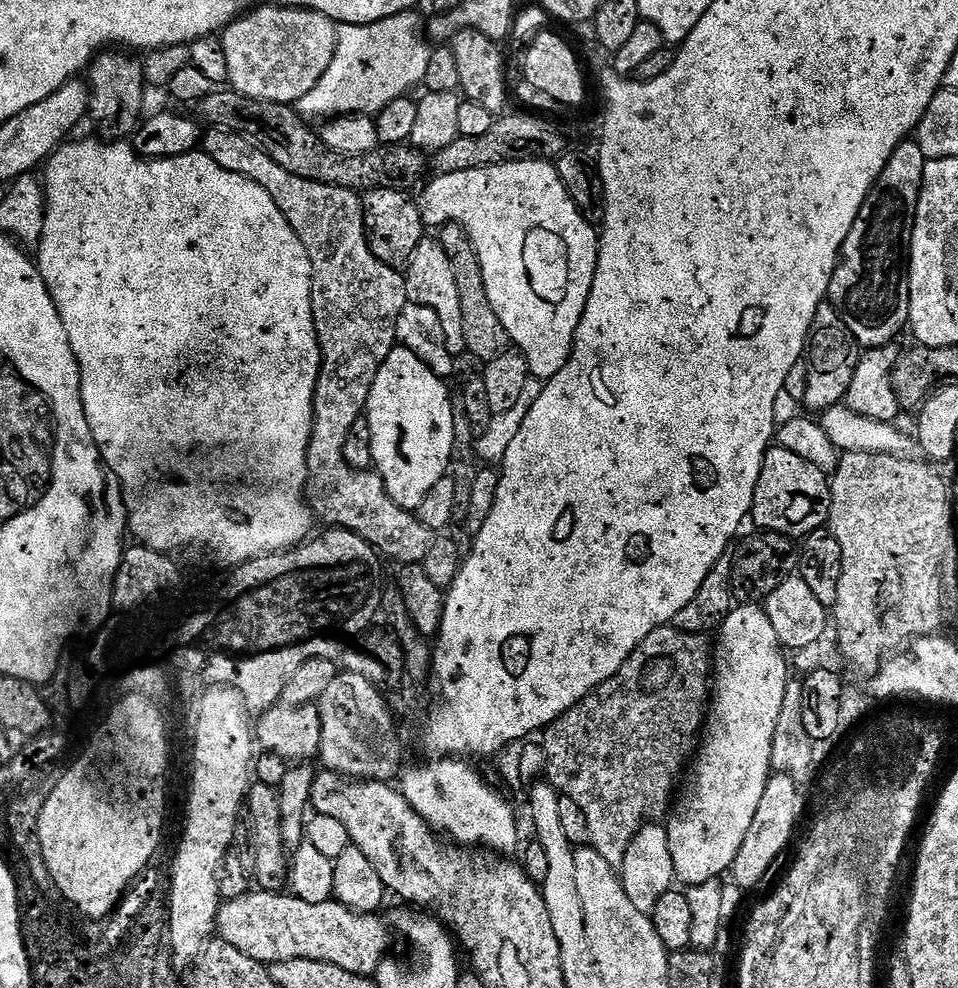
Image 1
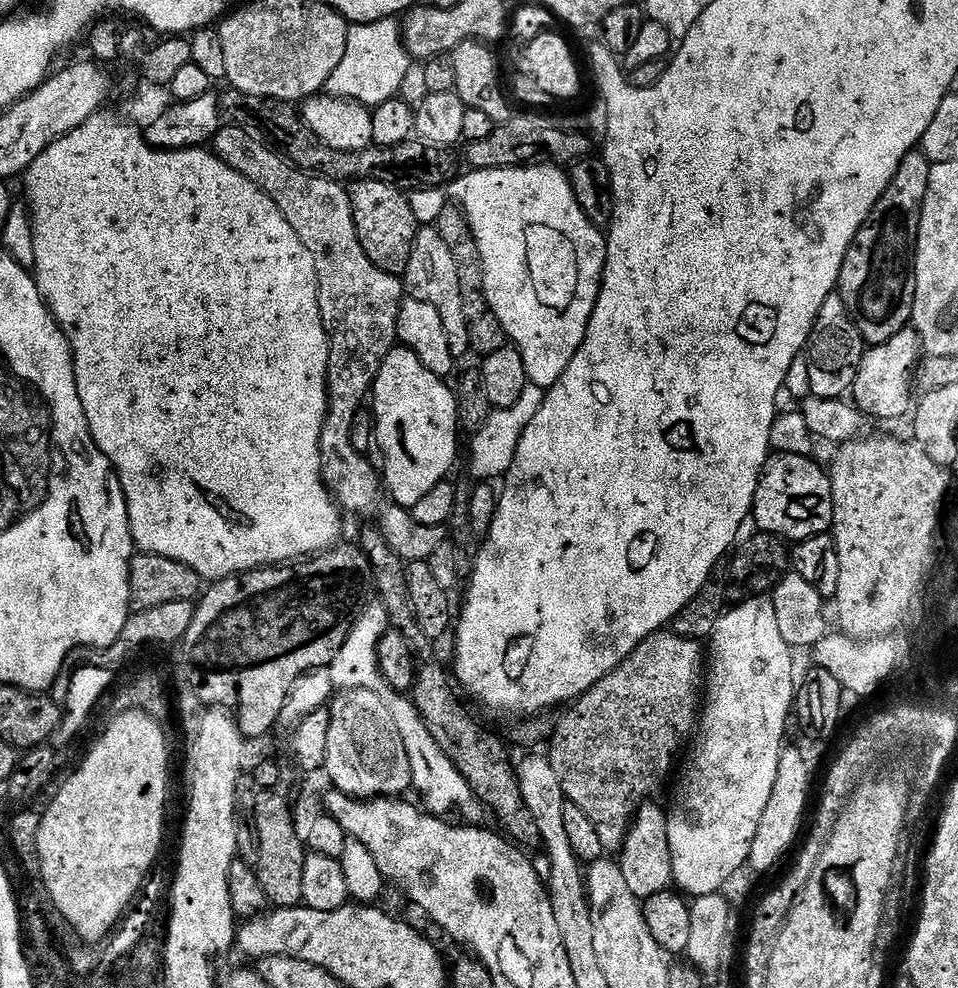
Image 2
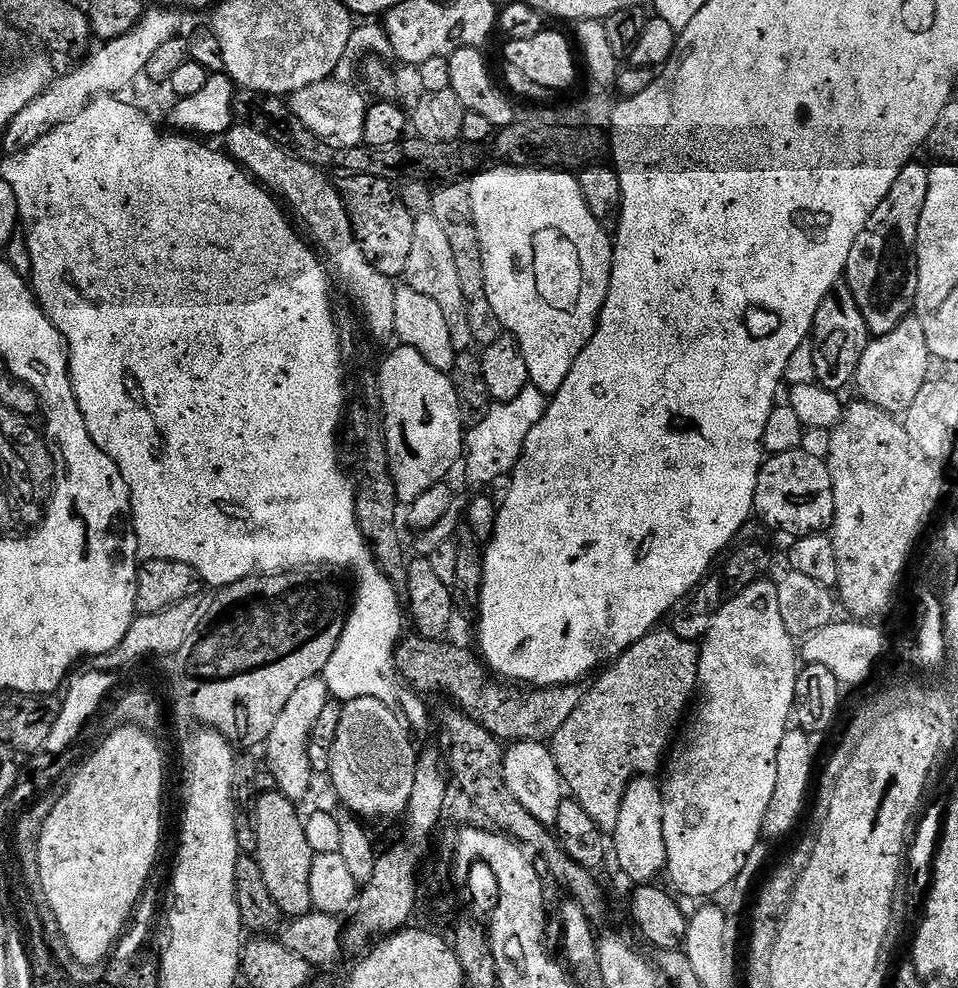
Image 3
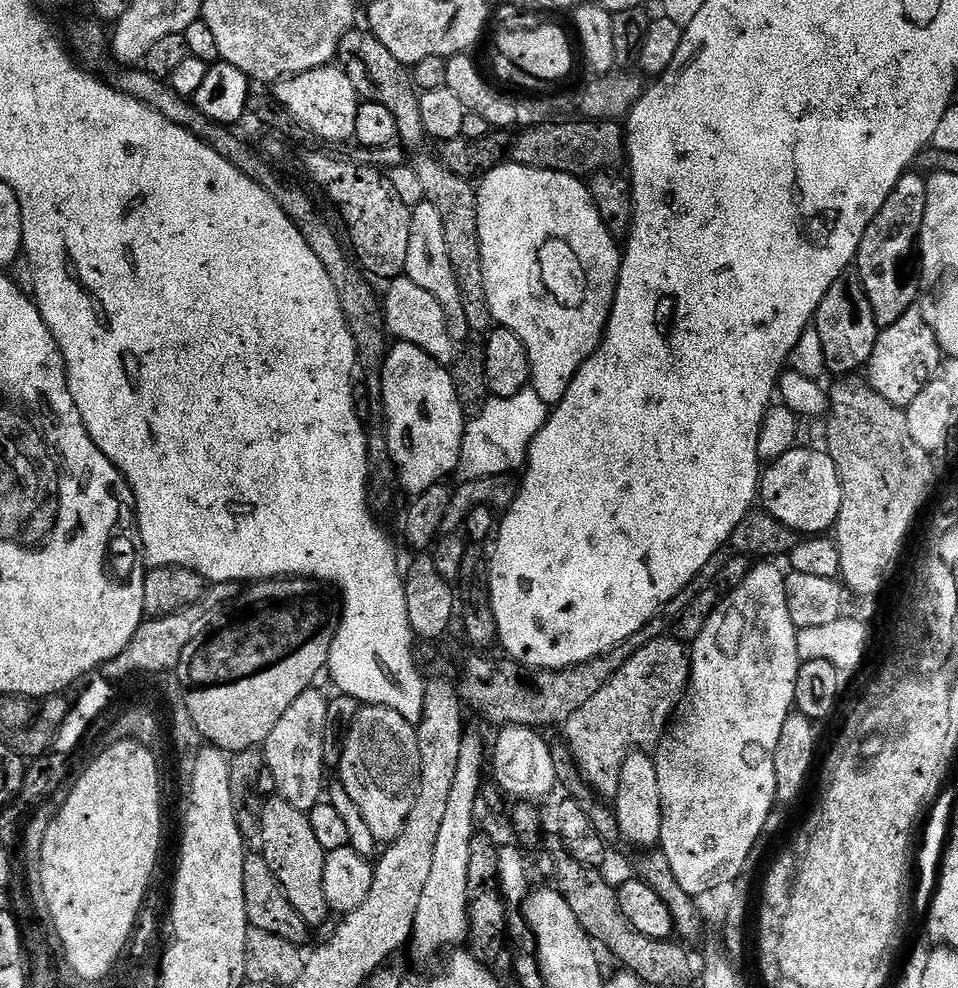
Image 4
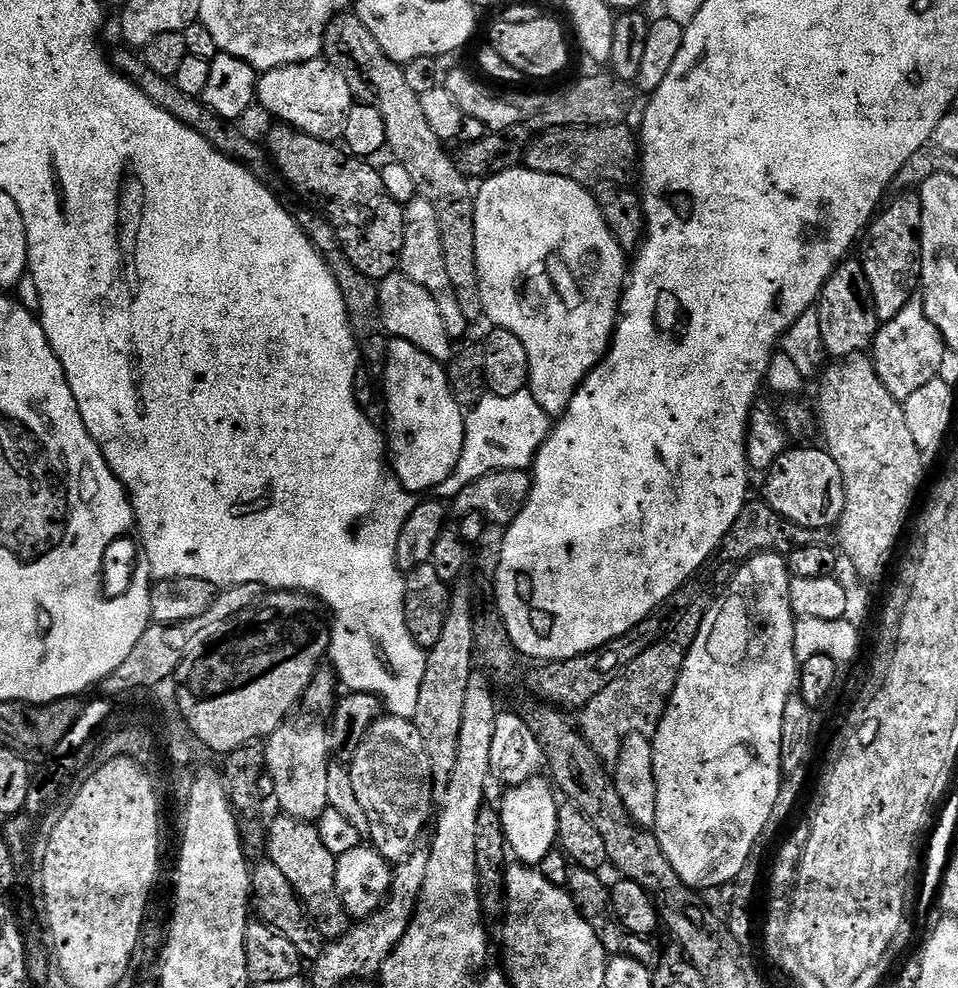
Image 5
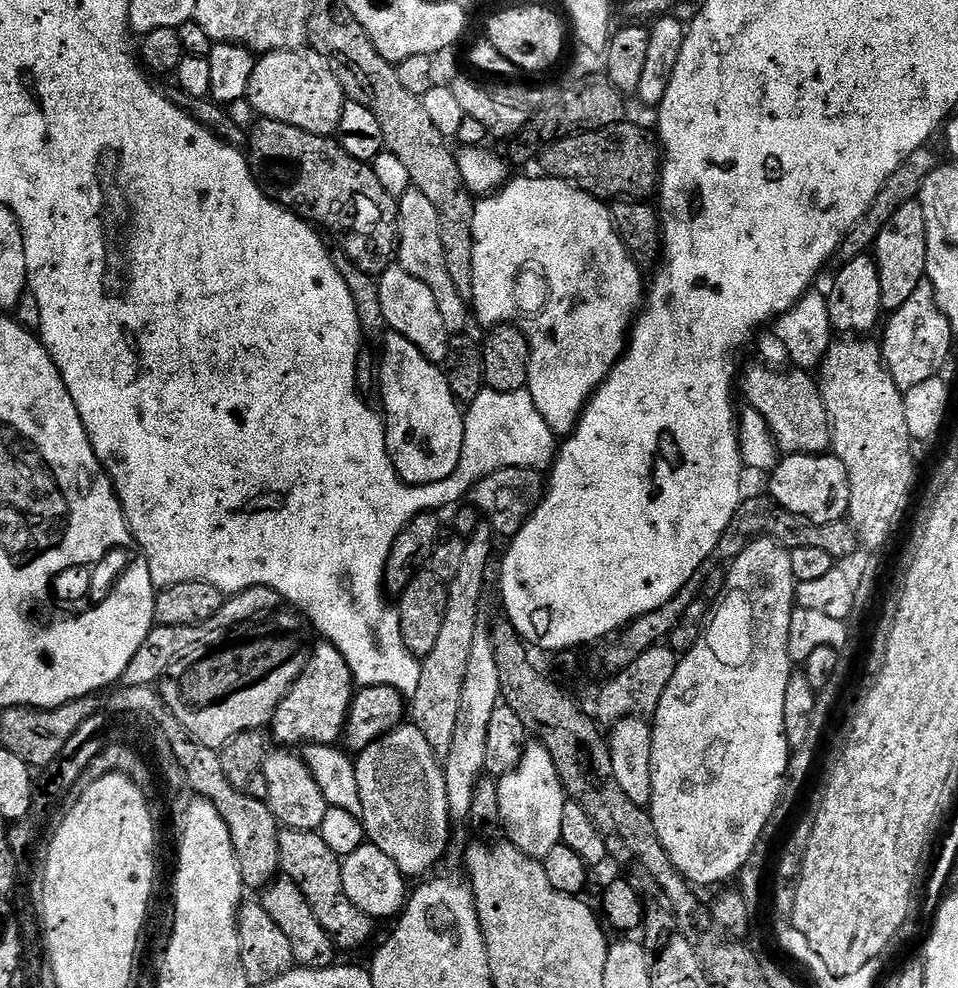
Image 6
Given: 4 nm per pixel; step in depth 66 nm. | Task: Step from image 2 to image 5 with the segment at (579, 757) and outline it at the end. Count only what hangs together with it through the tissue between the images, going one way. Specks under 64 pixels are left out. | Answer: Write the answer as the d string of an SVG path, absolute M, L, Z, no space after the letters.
M671 642L650 646L650 650L634 658L634 662L626 666L623 674L614 678L614 682L610 682L606 690L602 690L602 694L590 698L586 707L579 709L580 733L605 765L615 765L622 750L622 742L627 736L651 734L656 731L678 682L678 674L682 674L685 655L685 649Z

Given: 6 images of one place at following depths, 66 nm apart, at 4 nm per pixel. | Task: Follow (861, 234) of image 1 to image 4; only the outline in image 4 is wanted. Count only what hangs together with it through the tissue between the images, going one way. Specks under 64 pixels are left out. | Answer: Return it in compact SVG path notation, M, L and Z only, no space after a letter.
M909 170L890 190L882 210L874 214L874 222L862 234L858 254L854 261L855 275L859 276L870 298L870 310L874 310L876 325L889 328L902 314L909 312L920 299L920 266L918 245L922 218L926 218L926 194L928 181L919 171Z

